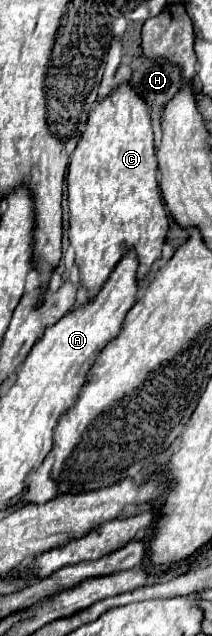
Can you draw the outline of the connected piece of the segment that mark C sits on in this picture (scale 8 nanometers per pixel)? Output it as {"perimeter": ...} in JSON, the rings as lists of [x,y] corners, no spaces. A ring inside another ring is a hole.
{"perimeter":[[[127,82],[91,112],[69,162],[67,202],[71,210],[69,244],[77,254],[79,282],[87,288],[91,300],[129,250],[135,250],[139,260],[137,278],[145,280],[149,276],[153,264],[161,258],[169,220],[157,184],[151,114]]]}

